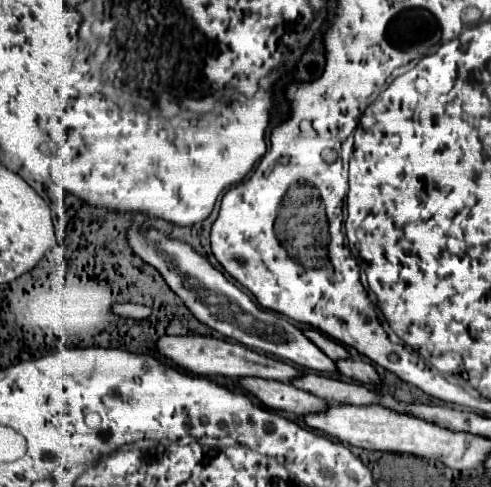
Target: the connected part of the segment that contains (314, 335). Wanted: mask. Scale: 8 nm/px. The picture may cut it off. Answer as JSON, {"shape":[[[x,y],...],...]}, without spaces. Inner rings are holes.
{"shape":[[[302,328],[302,332],[304,332],[306,338],[312,340],[328,358],[332,358],[332,360],[348,358],[348,352],[344,350],[344,346],[338,344],[338,342],[334,342],[334,340],[328,338],[328,336],[324,336],[322,332],[318,332],[318,330],[314,330],[314,328]]]}

